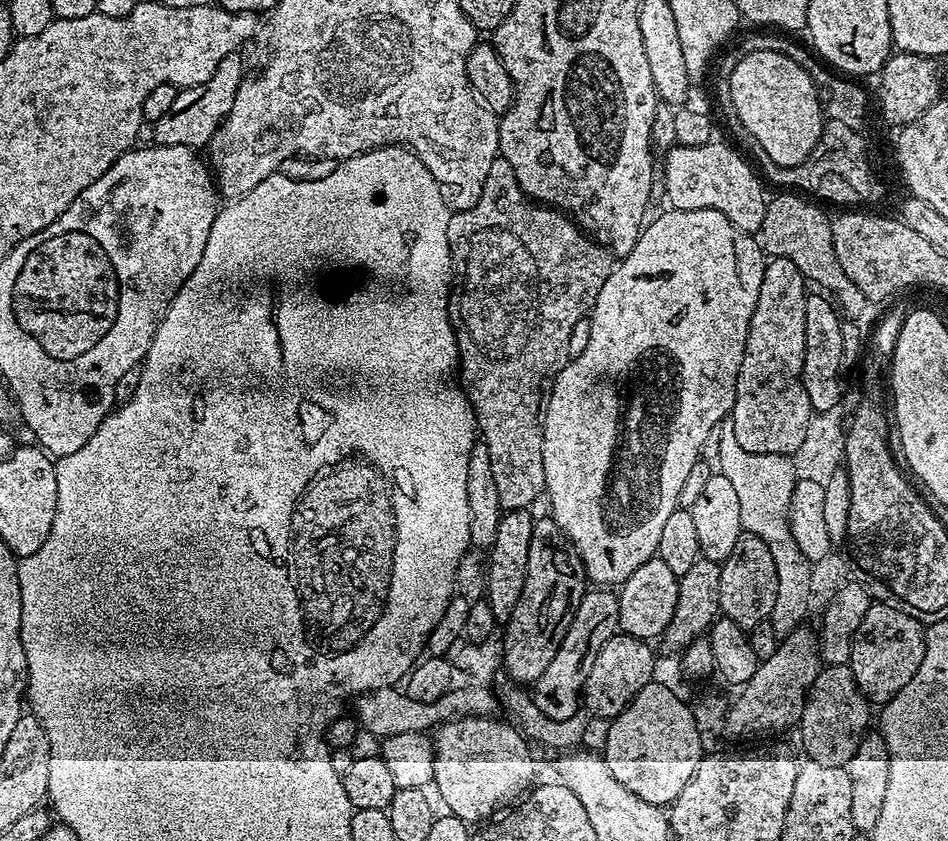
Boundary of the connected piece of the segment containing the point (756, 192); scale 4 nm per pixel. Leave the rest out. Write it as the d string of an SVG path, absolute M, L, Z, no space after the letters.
M717 142L691 148L675 146L669 149L662 163L664 192L672 203L669 205L676 206L686 202L689 208L718 210L726 214L726 218L738 230L749 234L759 233L768 200L760 185L761 177L758 172L756 177L755 170L734 149Z

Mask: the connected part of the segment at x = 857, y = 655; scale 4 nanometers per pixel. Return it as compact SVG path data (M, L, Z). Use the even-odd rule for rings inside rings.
M869 603L866 618L862 618L862 626L858 626L852 643L852 677L856 679L860 693L876 706L883 706L895 698L898 690L914 678L918 666L922 666L922 654L926 654L925 625L920 625L911 611L895 607Z

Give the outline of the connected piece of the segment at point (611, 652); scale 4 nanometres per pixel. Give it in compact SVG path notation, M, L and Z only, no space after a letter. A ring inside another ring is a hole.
M617 634L609 638L602 650L598 650L598 658L594 658L590 674L586 674L582 693L582 708L588 712L589 717L601 716L604 722L615 720L646 685L653 683L656 656L652 653L652 647L647 640Z

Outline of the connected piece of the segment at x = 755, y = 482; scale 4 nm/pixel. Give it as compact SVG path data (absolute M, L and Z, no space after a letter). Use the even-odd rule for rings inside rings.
M730 420L721 421L720 443L716 456L719 475L729 479L738 497L741 507L742 530L753 533L769 544L771 557L774 558L778 573L778 597L768 623L777 639L784 639L802 623L806 614L806 604L813 597L811 590L811 563L804 559L801 550L792 538L789 524L789 510L792 508L793 491L796 489L797 476L794 461L789 456L751 454L743 451L734 437L734 428Z

